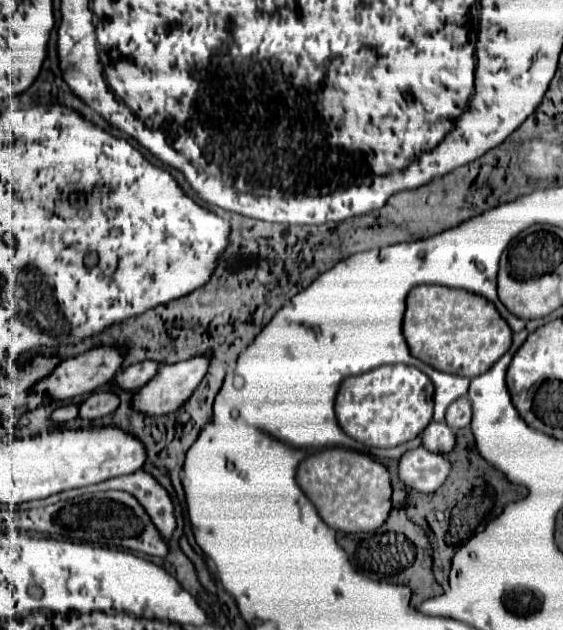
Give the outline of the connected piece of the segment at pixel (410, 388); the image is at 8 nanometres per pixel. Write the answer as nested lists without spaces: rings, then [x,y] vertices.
[[[379,366],[361,376],[345,378],[335,400],[341,430],[371,448],[393,448],[417,438],[433,418],[433,384],[415,366]]]

